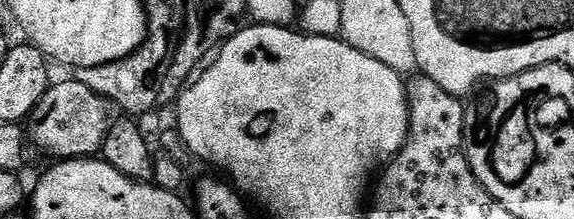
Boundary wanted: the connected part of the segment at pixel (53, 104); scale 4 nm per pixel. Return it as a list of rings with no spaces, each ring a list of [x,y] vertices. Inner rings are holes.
[[[74,79],[56,81],[45,91],[41,103],[31,113],[25,125],[25,133],[32,146],[55,157],[51,159],[74,159],[95,157],[102,150],[103,140],[113,124],[112,106],[107,98],[89,91],[85,83]]]

